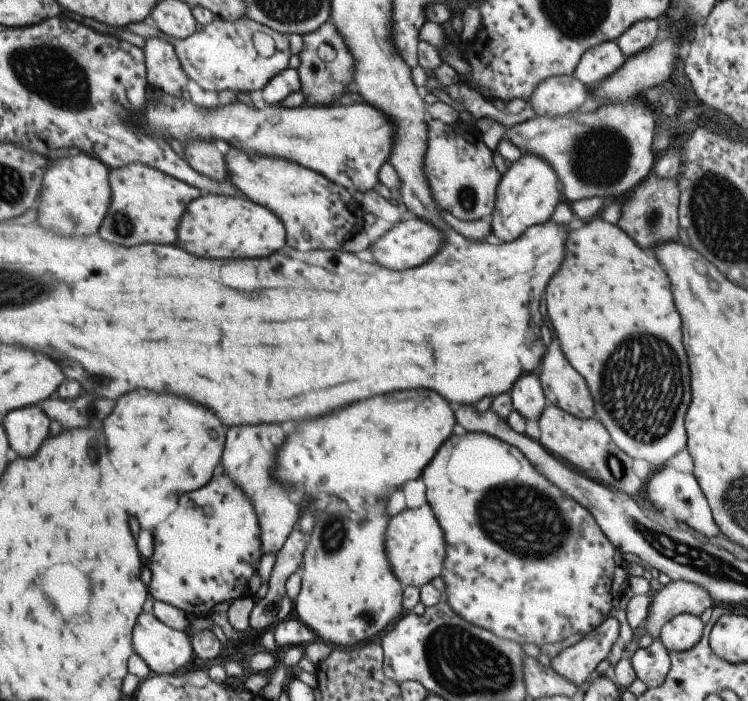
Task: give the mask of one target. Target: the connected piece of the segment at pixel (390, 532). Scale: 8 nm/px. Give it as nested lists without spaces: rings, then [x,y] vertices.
[[[426,502],[414,509],[403,509],[390,518],[386,526],[384,545],[388,563],[401,587],[420,587],[429,583],[435,576],[440,576],[446,546],[443,531]]]

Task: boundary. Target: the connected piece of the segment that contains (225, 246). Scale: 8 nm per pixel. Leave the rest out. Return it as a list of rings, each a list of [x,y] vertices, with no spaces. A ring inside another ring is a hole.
[[[199,195],[184,206],[177,232],[177,246],[195,256],[207,258],[265,258],[286,244],[281,221],[269,210],[247,198]]]

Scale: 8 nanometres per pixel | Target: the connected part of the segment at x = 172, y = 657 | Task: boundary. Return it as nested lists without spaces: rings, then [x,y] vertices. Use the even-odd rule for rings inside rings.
[[[141,611],[137,615],[132,626],[131,644],[132,650],[143,659],[151,674],[173,674],[191,660],[192,648],[185,632],[165,626],[153,616],[152,612]]]

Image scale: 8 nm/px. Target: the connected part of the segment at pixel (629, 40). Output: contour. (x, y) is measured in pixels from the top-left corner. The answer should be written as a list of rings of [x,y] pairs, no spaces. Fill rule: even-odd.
[[[655,19],[637,21],[624,30],[615,40],[624,57],[648,49],[660,35]]]

